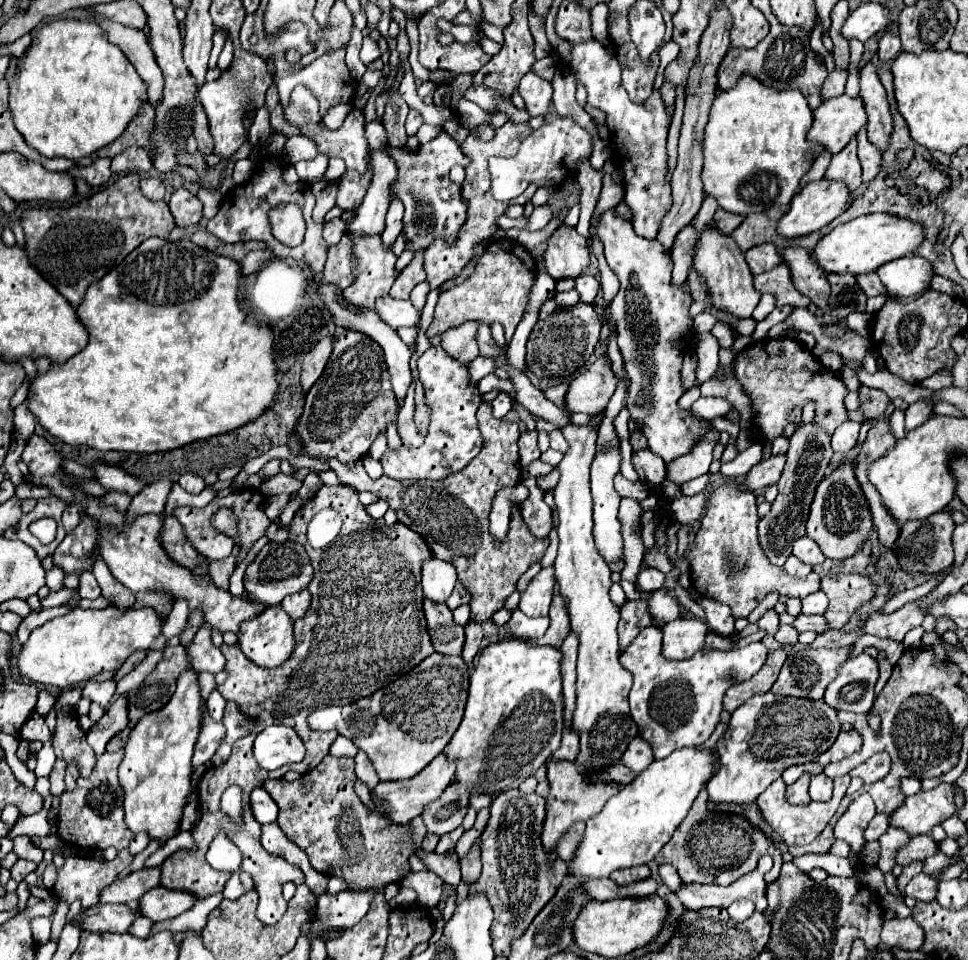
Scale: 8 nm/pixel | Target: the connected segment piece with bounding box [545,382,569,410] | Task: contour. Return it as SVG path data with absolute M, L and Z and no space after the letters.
M561 382L561 384L557 384L557 386L551 386L551 388L545 392L545 396L547 396L553 404L557 404L557 408L567 410L567 408L565 408L565 394L567 394L567 388L569 388L569 384L567 384L567 382Z

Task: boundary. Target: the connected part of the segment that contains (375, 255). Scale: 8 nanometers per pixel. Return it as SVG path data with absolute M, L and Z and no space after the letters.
M353 234L353 248L351 248L351 256L353 256L353 274L355 280L351 286L347 286L343 290L345 300L375 310L375 300L383 298L389 294L393 282L397 280L397 270L395 270L395 262L397 256L393 254L391 248L387 248L381 242L381 236L355 236Z

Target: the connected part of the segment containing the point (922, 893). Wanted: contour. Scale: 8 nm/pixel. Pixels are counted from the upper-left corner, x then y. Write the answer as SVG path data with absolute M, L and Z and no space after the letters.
M917 874L905 888L905 894L915 898L915 900L923 900L923 902L931 902L937 896L937 880L933 880L931 876L925 874Z

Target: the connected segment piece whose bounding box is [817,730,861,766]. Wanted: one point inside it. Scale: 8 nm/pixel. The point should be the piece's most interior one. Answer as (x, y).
(847, 743)

